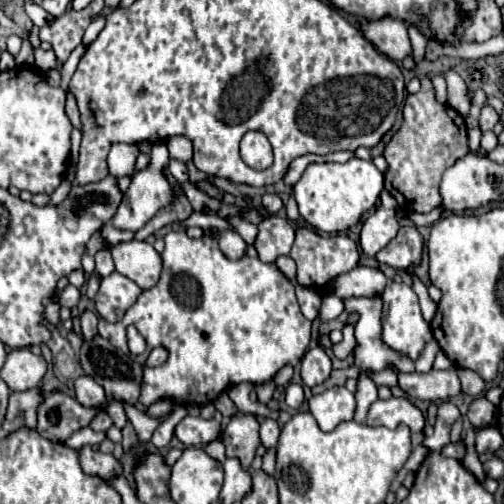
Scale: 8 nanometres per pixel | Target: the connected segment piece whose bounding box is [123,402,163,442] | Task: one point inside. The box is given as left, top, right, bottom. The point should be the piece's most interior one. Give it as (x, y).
(144, 424)

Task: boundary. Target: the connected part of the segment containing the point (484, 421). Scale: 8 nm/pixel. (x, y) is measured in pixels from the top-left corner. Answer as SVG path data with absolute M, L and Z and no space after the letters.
M483 396L475 398L471 402L471 406L469 406L467 418L469 418L469 422L475 428L485 428L485 426L489 426L495 420L495 406L487 398L483 398Z

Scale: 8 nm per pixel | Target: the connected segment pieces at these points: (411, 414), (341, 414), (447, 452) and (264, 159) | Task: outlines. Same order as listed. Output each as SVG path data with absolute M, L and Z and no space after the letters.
M389 398L389 400L377 400L371 404L365 424L385 426L385 428L395 428L399 424L405 424L411 428L411 432L419 432L423 430L425 416L407 398Z
M335 386L309 398L309 412L323 432L331 432L337 424L353 420L355 396L345 386Z
M459 442L459 444L447 444L447 446L441 450L441 456L463 460L463 458L465 458L465 446L463 446L463 442Z
M247 132L241 140L241 158L255 170L265 170L273 163L273 152L265 134Z

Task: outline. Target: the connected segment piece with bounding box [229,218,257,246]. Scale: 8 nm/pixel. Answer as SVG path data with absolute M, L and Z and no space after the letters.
M231 218L229 220L235 228L237 228L237 232L241 234L241 238L247 242L247 244L255 244L255 238L257 238L257 224L251 224L251 222L245 222L245 220L239 220L239 222L235 222L235 218Z

